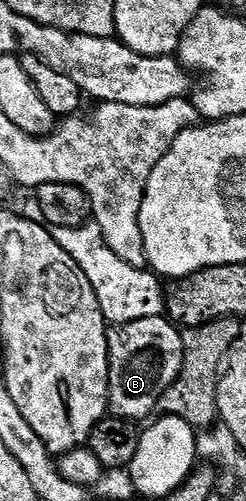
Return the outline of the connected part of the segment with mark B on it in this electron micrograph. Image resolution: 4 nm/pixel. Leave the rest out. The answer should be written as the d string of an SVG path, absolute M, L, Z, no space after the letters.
M149 317L136 319L132 323L113 326L107 336L108 355L110 356L110 403L109 412L128 421L142 423L157 410L160 395L177 379L184 361L183 330L169 317Z

